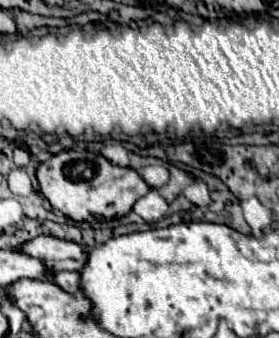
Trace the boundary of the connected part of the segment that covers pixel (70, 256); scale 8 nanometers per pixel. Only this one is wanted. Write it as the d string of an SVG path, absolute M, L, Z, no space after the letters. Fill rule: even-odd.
M37 236L35 240L23 244L19 250L41 258L53 270L83 270L89 258L87 248L83 244L53 236Z

